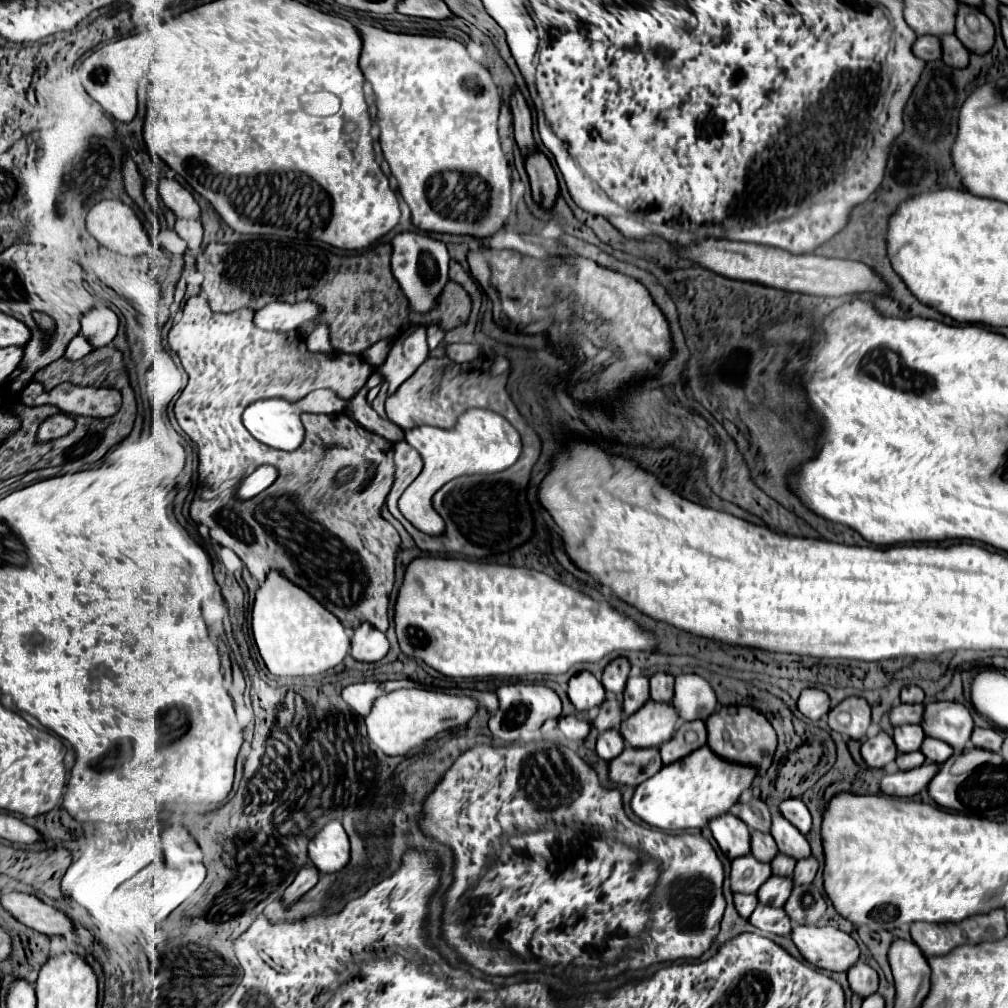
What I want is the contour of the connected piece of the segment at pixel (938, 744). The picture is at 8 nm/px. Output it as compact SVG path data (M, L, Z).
M927 736L927 738L923 740L921 752L925 754L927 762L937 762L937 764L943 764L947 758L951 758L953 748L951 748L947 742L943 742L943 740L937 740L937 738Z

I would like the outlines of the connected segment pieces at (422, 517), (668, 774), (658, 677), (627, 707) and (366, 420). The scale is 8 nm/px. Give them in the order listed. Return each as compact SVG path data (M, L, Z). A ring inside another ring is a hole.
M469 408L457 420L451 430L423 426L405 432L405 440L423 458L423 472L399 498L401 514L425 534L441 534L445 524L443 518L433 510L431 498L445 482L463 474L493 474L509 468L521 454L521 438L517 430L499 414L481 408Z
M701 746L679 762L663 766L655 776L637 786L631 800L633 812L647 824L661 830L687 830L703 828L713 818L729 812L739 796L751 788L755 770L751 766L735 766L735 762L723 762L717 754L711 754L709 746Z
M657 672L651 676L651 700L657 702L673 700L673 674Z
M629 676L623 692L623 714L625 718L637 712L649 700L649 678L647 676Z
M377 386L371 388L367 393L367 388L361 388L361 390L359 390L359 396L351 398L351 406L349 406L347 414L349 414L359 426L363 426L365 430L387 438L387 420L381 418L381 416L369 406L377 397L379 390L380 388Z

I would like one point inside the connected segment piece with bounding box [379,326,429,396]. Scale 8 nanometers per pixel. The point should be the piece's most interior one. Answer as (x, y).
(410, 350)

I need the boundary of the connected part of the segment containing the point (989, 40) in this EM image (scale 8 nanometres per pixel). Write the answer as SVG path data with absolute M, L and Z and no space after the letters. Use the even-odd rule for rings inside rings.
M961 4L959 8L959 16L957 16L957 28L955 28L955 36L963 42L963 46L967 46L969 52L973 54L987 54L987 50L991 50L991 46L995 44L995 26L993 22L977 8L971 8L971 6L965 6ZM967 14L975 14L981 22L981 30L977 34L971 34L967 24L965 24L965 16Z

